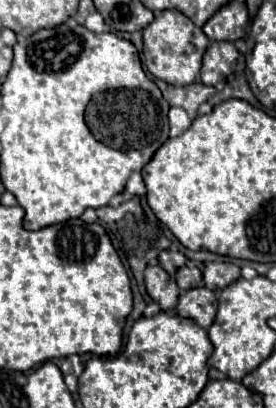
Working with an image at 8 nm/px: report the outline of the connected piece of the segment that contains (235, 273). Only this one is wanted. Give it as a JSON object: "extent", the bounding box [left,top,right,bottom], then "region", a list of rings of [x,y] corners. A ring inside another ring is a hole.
{"extent":[203,261,239,291],"region":[[[225,261],[207,263],[207,267],[203,271],[205,287],[211,291],[219,291],[219,289],[227,287],[229,283],[233,283],[235,279],[239,279],[239,267],[233,263],[225,263]]]}

